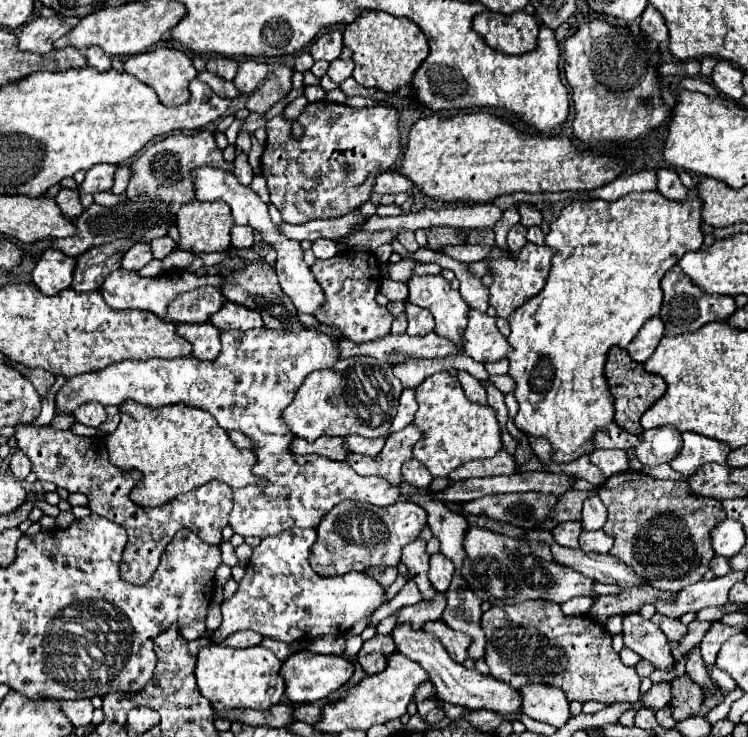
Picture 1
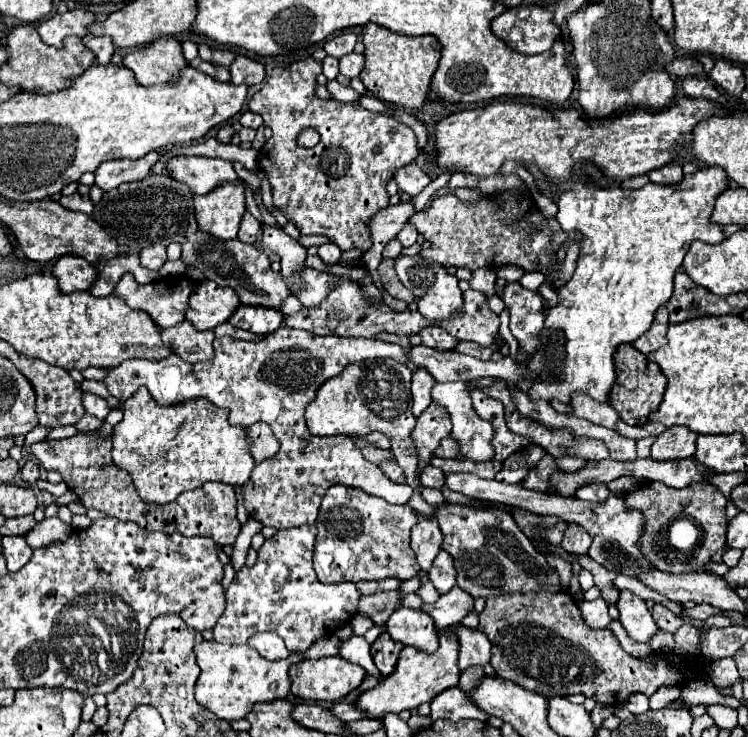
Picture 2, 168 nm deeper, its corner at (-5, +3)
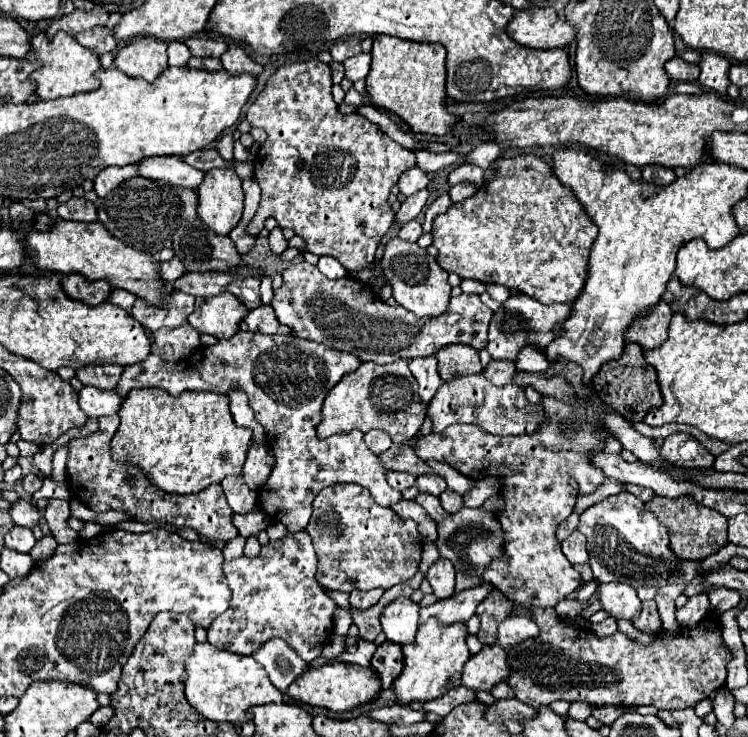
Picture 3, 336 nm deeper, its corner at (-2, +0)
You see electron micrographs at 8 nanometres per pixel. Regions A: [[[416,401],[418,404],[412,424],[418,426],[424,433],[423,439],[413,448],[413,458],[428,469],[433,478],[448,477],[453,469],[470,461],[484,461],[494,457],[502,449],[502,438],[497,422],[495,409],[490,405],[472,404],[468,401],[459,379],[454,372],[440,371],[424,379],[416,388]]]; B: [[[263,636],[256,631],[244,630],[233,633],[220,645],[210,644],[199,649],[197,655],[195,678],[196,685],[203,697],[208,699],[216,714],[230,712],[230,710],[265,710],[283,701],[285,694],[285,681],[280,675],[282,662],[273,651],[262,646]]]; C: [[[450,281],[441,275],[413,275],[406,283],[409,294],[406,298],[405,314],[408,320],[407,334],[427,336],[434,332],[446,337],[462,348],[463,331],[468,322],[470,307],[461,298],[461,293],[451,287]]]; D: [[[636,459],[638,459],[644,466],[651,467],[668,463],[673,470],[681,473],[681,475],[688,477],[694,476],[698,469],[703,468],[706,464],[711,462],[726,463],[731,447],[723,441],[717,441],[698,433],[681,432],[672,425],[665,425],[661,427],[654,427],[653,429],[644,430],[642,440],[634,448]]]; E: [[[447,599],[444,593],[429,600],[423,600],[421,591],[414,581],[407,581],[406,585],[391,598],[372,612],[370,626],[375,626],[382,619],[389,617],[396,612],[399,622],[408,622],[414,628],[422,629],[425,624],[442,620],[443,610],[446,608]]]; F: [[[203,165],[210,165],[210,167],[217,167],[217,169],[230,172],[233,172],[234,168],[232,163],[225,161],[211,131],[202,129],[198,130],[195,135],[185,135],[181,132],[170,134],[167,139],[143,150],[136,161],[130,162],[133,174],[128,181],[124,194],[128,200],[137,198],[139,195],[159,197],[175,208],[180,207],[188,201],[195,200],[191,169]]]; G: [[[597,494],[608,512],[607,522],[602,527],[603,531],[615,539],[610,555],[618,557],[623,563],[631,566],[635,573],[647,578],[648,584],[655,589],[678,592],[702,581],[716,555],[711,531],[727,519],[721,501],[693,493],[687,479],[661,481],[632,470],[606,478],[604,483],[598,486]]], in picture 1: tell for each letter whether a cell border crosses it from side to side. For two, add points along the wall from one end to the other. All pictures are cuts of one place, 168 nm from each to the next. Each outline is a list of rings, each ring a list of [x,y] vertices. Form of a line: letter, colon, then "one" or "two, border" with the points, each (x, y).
A: one
B: two, border (221, 644), (237, 648), (254, 646), (256, 644), (261, 646)
C: two, border (406, 301), (408, 300), (430, 313), (434, 320), (434, 331)
D: two, border (682, 434), (681, 447), (668, 463)
E: two, border (422, 600), (411, 605), (402, 606), (395, 611)
F: one
G: one

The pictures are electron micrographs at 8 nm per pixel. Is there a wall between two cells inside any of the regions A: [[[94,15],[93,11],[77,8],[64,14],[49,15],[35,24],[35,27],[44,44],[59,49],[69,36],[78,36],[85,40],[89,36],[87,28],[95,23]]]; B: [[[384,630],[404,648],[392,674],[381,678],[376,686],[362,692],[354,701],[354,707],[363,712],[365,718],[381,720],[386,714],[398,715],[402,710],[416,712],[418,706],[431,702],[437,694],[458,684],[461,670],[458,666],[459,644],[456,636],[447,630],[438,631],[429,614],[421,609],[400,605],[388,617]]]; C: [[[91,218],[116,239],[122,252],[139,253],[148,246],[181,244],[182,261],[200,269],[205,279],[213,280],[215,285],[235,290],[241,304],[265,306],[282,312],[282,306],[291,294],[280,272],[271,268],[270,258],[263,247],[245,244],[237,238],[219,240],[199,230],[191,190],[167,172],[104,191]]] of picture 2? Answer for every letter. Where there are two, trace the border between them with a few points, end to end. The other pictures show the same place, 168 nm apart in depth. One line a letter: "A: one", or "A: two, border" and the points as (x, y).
A: one
B: two, border (439, 631), (438, 646), (432, 653), (426, 653), (409, 645), (404, 647)
C: one

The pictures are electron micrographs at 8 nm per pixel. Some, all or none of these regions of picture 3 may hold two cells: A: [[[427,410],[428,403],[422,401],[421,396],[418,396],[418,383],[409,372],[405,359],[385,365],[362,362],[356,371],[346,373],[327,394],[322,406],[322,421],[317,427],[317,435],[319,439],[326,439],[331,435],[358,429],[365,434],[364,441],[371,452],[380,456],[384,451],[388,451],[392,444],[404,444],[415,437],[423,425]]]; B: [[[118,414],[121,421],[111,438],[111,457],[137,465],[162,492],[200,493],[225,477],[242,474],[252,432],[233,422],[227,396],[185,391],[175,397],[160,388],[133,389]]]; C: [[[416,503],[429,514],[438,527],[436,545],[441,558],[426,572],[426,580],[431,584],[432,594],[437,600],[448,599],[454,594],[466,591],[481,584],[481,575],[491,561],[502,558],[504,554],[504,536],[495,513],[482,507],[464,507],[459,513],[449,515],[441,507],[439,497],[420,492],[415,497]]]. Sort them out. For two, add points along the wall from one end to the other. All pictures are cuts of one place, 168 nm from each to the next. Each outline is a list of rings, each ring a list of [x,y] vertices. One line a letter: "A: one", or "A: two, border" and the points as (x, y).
A: two, border (364, 433), (372, 429), (384, 430), (390, 436), (393, 443)
B: one
C: two, border (441, 558), (447, 559), (453, 565), (455, 571), (454, 593)

